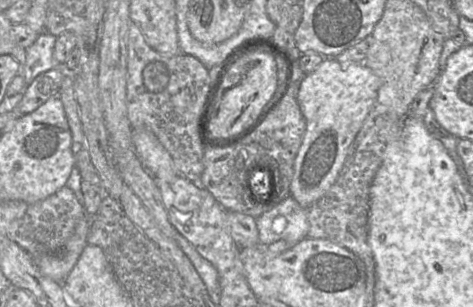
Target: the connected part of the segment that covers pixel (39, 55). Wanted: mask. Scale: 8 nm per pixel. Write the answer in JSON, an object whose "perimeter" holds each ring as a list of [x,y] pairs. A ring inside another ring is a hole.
{"perimeter":[[[44,31],[39,34],[31,46],[26,48],[26,62],[21,67],[21,74],[26,86],[38,75],[52,69],[59,69],[73,80],[73,71],[69,71],[66,64],[57,64],[53,59],[55,41],[55,36]]]}

